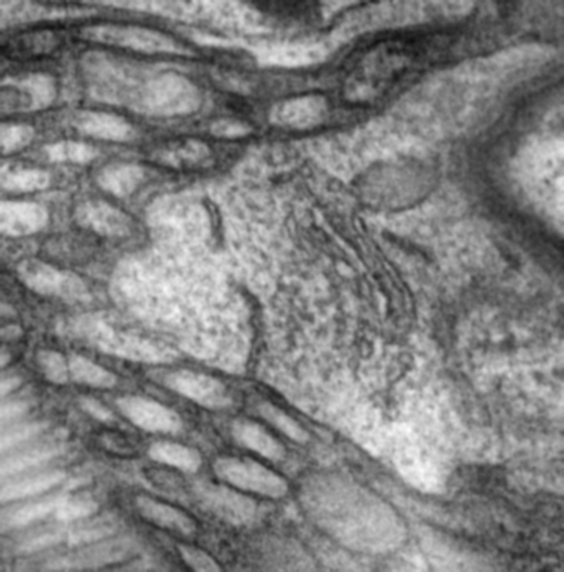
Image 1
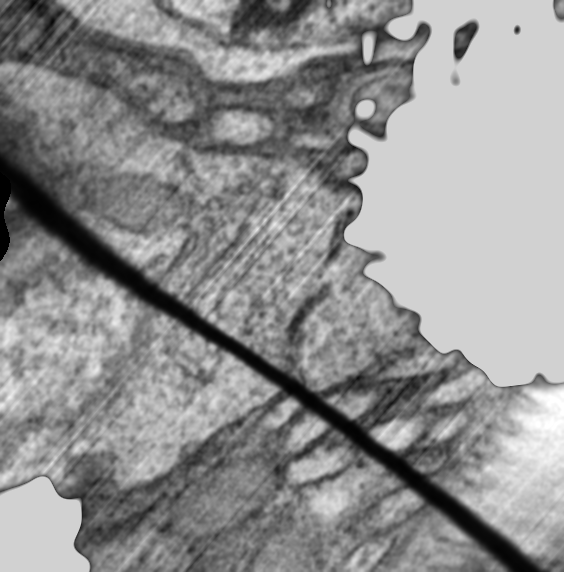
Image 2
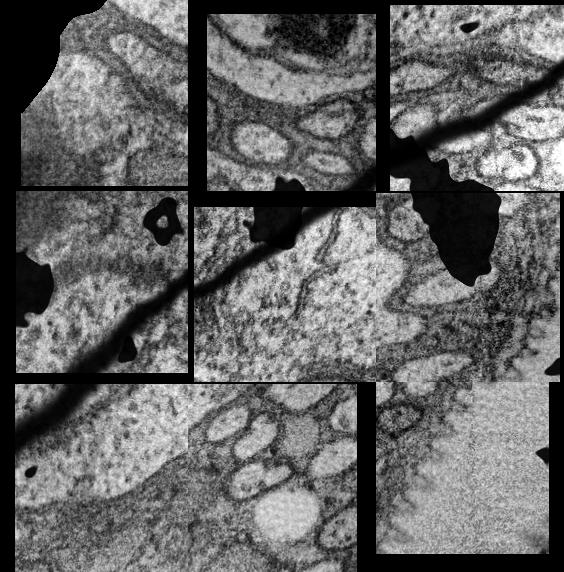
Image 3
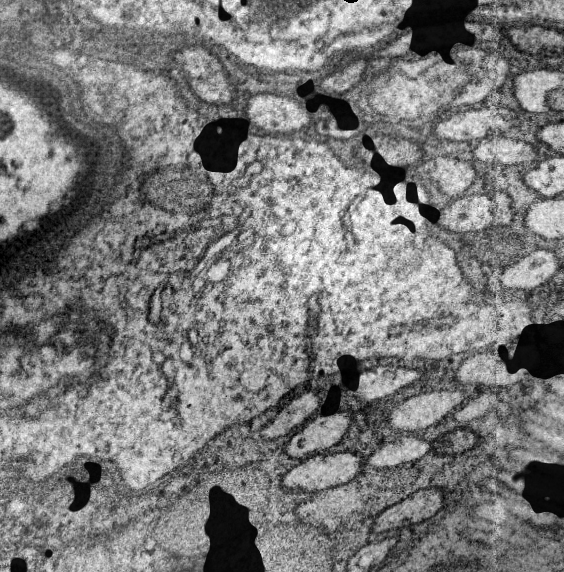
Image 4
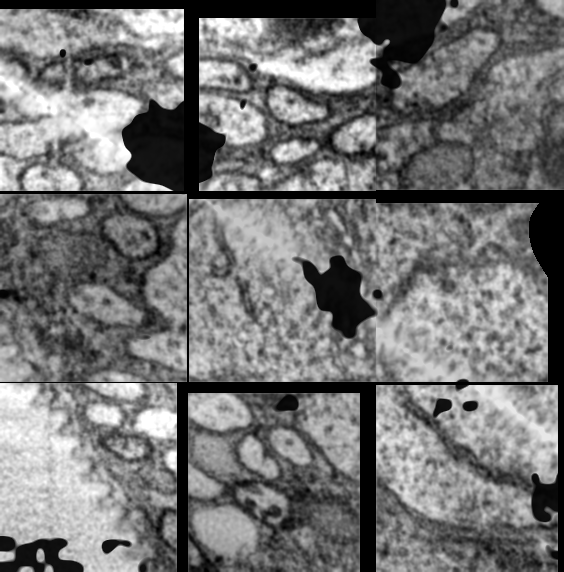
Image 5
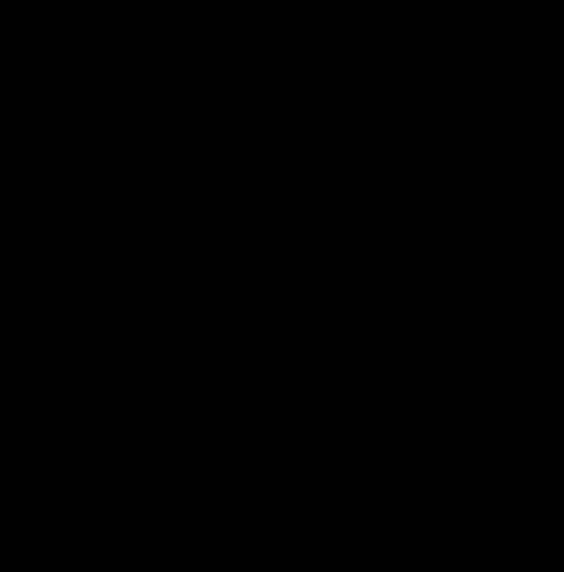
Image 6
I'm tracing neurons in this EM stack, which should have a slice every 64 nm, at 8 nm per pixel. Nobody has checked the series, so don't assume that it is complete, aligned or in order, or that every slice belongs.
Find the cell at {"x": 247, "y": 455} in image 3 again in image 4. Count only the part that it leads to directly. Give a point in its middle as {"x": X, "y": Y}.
{"x": 319, "y": 434}

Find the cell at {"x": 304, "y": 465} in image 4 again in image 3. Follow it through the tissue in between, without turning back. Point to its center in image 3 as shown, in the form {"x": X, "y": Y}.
{"x": 259, "y": 475}

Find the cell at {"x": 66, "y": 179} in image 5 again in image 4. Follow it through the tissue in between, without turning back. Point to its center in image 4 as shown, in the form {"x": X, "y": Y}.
{"x": 555, "y": 175}

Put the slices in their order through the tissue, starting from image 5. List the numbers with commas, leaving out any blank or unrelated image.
5, 3, 2, 1, 4

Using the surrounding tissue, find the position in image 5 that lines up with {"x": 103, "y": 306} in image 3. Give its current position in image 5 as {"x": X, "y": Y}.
{"x": 483, "y": 306}

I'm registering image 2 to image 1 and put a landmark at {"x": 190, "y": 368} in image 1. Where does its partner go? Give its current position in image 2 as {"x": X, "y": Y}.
{"x": 361, "y": 383}

